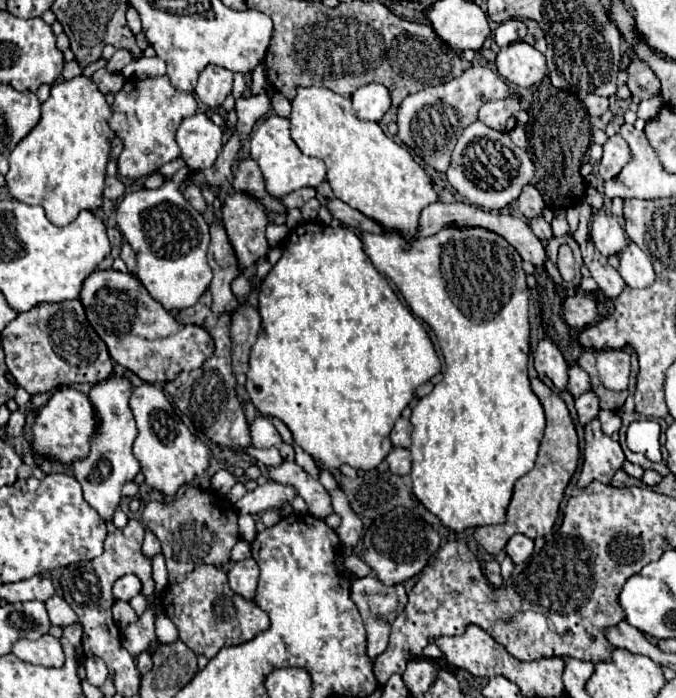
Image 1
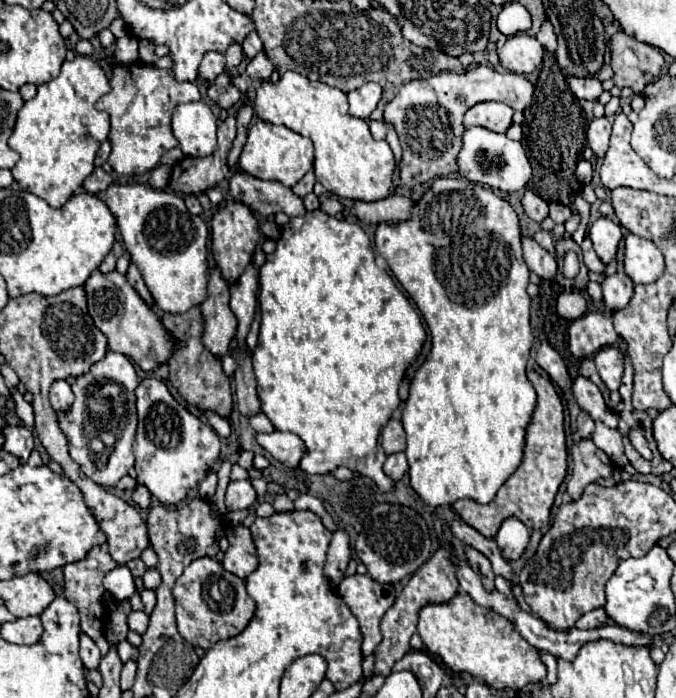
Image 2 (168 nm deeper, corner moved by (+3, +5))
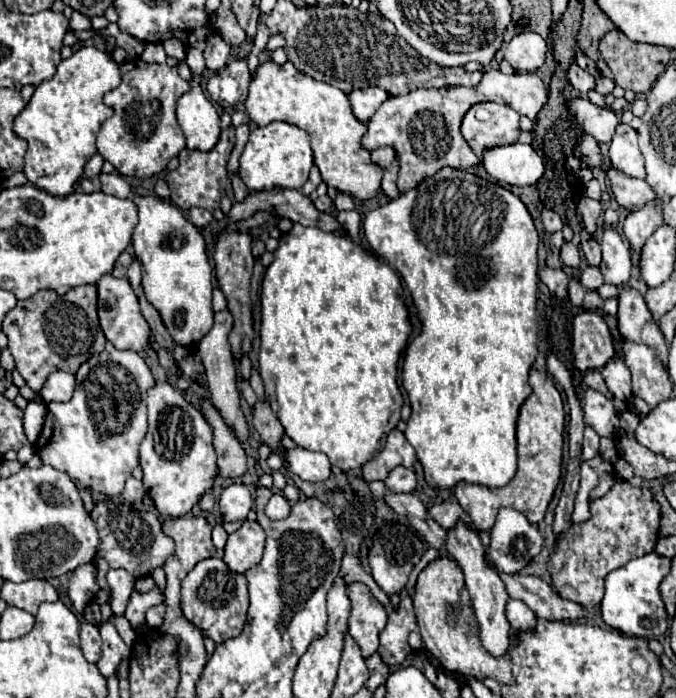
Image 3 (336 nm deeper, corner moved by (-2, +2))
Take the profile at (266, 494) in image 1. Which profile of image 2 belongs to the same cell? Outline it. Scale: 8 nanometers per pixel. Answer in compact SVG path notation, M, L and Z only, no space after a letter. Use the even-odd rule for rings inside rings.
M248 479L234 481L228 485L228 491L226 491L226 509L228 513L250 509L256 503L256 499L258 499L256 489Z

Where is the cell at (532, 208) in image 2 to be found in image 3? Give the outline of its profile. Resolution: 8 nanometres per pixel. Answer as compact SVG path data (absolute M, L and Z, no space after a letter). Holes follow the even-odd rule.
M543 210L543 214L541 214L541 220L543 220L543 226L545 226L545 230L547 232L559 232L559 230L563 230L563 220L559 218L559 214L555 214L553 210Z

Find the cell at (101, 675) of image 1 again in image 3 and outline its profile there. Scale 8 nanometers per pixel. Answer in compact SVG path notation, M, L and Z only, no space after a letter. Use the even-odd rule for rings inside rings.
M81 624L81 650L87 662L97 662L101 658L101 636L95 624Z

